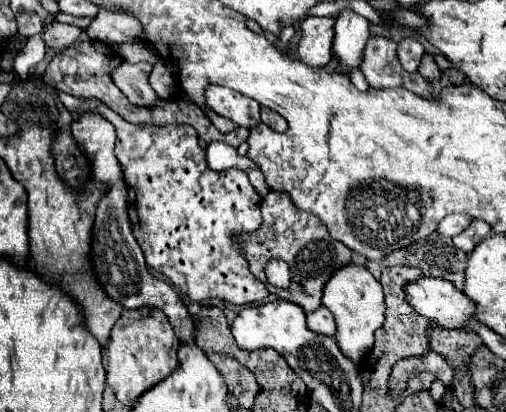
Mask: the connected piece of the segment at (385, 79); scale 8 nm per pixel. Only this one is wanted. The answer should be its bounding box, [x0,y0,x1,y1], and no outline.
[361,35,433,99]

